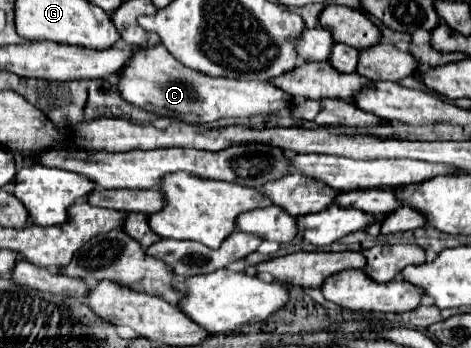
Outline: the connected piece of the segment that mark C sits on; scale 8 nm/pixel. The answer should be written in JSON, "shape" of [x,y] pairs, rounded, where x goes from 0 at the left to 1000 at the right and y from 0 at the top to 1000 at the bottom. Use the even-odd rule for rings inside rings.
{"shape":[[[344,126],[318,138],[285,138],[272,190],[251,213],[246,259],[255,276],[335,333],[374,339],[408,356],[454,351],[467,339],[535,339],[569,333],[586,316],[611,316],[616,276],[573,236],[522,236],[497,224],[454,224],[386,190]]]}

